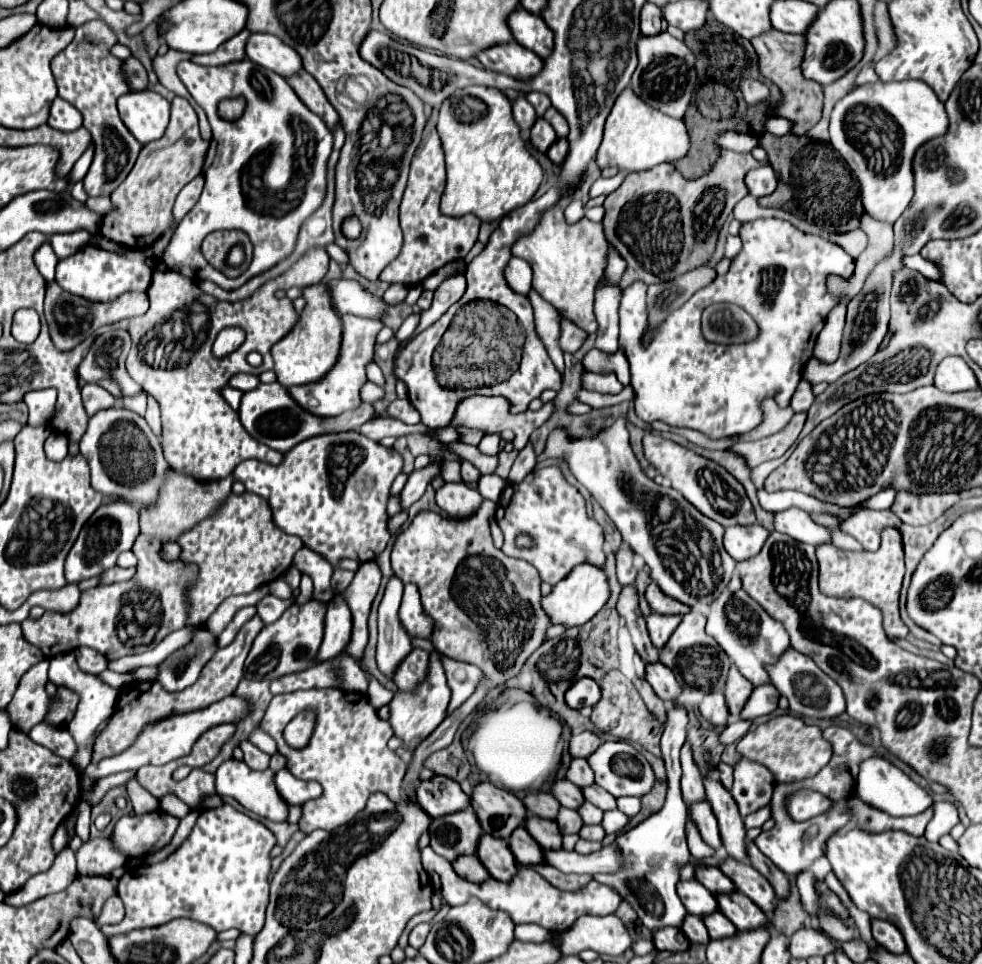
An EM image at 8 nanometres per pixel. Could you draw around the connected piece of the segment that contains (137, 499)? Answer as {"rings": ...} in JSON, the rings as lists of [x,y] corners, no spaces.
{"rings":[[[124,407],[102,409],[88,421],[88,429],[80,439],[80,451],[92,473],[92,487],[108,495],[124,495],[136,509],[144,509],[158,497],[158,487],[168,469],[158,437],[150,431],[144,417]]]}

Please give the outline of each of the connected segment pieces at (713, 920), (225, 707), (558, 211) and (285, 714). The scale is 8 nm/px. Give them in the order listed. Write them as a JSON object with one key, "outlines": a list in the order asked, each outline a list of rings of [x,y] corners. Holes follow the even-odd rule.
{"outlines":[[[[714,911],[708,917],[702,917],[702,921],[704,921],[706,929],[708,929],[710,939],[736,935],[736,927],[732,927],[732,923],[728,923],[728,919],[724,919],[724,915],[720,915],[720,911]]],[[[230,695],[228,699],[216,701],[216,703],[212,703],[212,705],[208,705],[200,711],[178,713],[178,715],[170,715],[170,717],[164,717],[160,721],[148,723],[138,733],[136,741],[126,751],[122,751],[120,755],[114,755],[114,757],[106,757],[98,763],[88,763],[88,767],[84,769],[84,775],[88,775],[90,779],[100,779],[100,777],[120,773],[120,771],[136,771],[144,765],[166,765],[172,759],[188,755],[192,745],[196,743],[196,739],[204,731],[208,731],[208,727],[214,727],[214,725],[220,725],[220,723],[234,723],[236,719],[244,717],[246,713],[248,713],[248,703],[240,697],[236,697],[236,695]]],[[[562,203],[548,207],[534,229],[512,245],[512,255],[530,263],[534,271],[532,289],[540,293],[548,303],[552,303],[560,315],[576,323],[586,333],[596,333],[594,317],[594,291],[598,277],[606,267],[606,239],[602,233],[602,223],[592,223],[586,217],[576,225],[568,225],[564,219]]],[[[296,691],[292,695],[276,695],[262,721],[260,727],[274,737],[278,745],[278,753],[286,757],[286,769],[304,781],[318,781],[324,787],[324,795],[302,805],[302,817],[298,821],[302,833],[312,833],[314,829],[332,831],[340,825],[346,825],[356,813],[360,813],[368,801],[368,797],[376,791],[382,791],[392,799],[392,803],[400,803],[400,783],[406,773],[406,763],[388,749],[388,741],[394,735],[388,721],[382,721],[376,709],[368,703],[364,693],[348,693],[348,691]],[[312,707],[318,715],[316,731],[308,747],[302,751],[292,751],[282,737],[286,723],[298,715],[302,709]]]]}

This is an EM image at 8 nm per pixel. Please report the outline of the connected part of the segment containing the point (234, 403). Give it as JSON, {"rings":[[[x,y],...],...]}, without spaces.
{"rings":[[[222,387],[222,391],[220,391],[220,395],[224,397],[224,401],[232,407],[232,409],[236,409],[238,407],[238,403],[240,403],[240,391],[236,391],[236,389],[232,389],[232,387]]]}

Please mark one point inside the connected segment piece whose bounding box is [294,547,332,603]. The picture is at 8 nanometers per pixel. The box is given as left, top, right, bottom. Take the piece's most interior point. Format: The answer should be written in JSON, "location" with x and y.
{"location":[307,563]}

